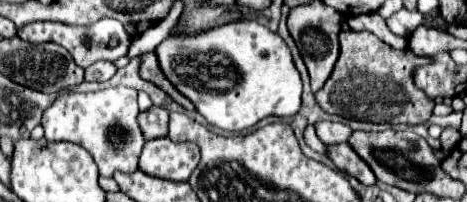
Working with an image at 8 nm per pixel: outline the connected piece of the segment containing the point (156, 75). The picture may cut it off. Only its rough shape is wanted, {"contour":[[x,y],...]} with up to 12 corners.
{"contour":[[155,52],[143,54],[141,76],[163,88],[177,104],[193,112],[187,100],[159,68]]}

